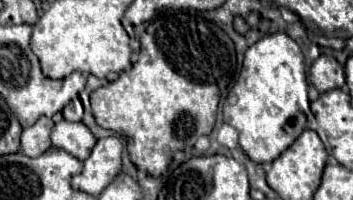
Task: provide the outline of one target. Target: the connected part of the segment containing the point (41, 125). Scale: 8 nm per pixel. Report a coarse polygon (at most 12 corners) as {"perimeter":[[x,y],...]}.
{"perimeter":[[38,119],[22,131],[22,153],[38,157],[50,149],[54,123]]}

